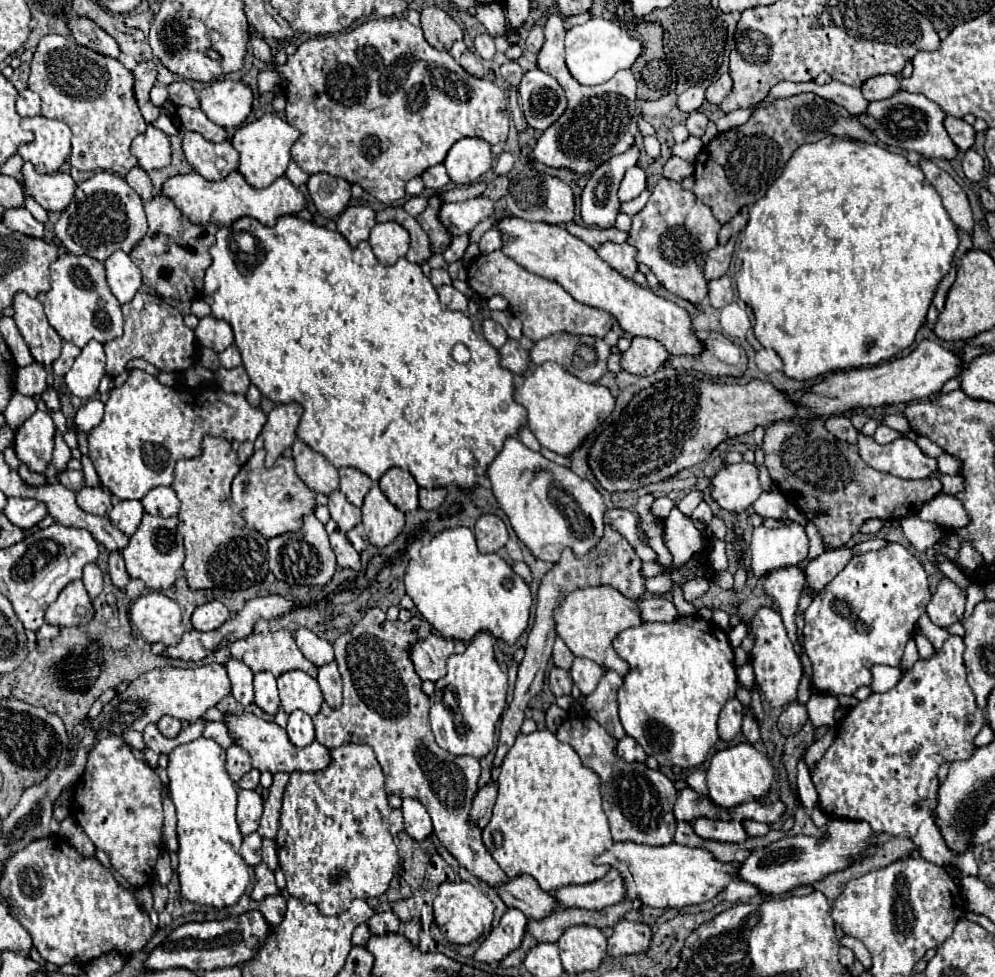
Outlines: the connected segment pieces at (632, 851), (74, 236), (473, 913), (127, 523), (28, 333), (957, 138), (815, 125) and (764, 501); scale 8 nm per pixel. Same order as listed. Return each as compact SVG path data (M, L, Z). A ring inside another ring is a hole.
M614 843L612 849L602 853L596 859L596 865L608 863L618 869L626 883L626 897L628 899L642 899L644 905L650 907L686 907L686 905L700 905L714 899L724 887L738 879L740 861L732 859L728 863L718 861L712 851L702 847L688 847L688 845L638 845L638 843Z
M98 171L76 187L76 195L62 211L54 233L70 253L104 261L114 251L130 253L138 239L144 237L146 229L148 223L140 195L124 181L124 177L110 171Z
M466 881L442 883L434 899L434 923L440 933L454 945L468 945L490 931L494 921L494 903L474 885Z
M118 501L110 511L110 521L116 529L120 529L124 535L130 537L140 525L142 515L144 515L144 507L140 501Z
M18 293L14 297L14 311L14 321L28 343L34 361L50 367L60 357L64 341L48 323L42 303L34 297Z
M946 115L946 131L948 135L952 137L952 141L958 145L960 151L966 151L974 145L974 139L972 139L972 125L968 125L966 121L962 119L956 119L952 115Z
M800 93L788 99L778 99L772 105L758 107L750 121L716 135L702 149L694 163L696 185L692 193L712 209L720 223L728 223L742 207L754 205L766 195L768 187L780 177L786 161L800 145L806 141L820 141L828 135L876 143L874 133L870 133L856 117L844 111L844 107L838 107L836 103L826 101L814 93ZM728 159L730 169L726 169Z
M778 491L772 493L762 493L756 501L754 501L754 511L760 513L762 517L772 517L772 519L780 519L784 515L784 511L788 509L788 501L784 499L784 495L780 495Z

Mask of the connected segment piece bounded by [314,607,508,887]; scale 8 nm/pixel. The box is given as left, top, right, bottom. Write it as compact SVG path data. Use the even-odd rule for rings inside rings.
M380 607L370 609L356 627L344 633L344 663L342 669L342 681L344 681L344 703L340 709L332 709L326 703L322 705L322 711L314 717L316 725L316 741L322 743L328 749L336 749L344 743L364 743L370 745L376 753L376 759L386 775L386 793L398 795L398 797L414 797L424 807L428 807L428 813L432 817L434 835L436 839L446 847L448 853L452 853L462 867L468 869L476 879L486 883L488 887L498 887L508 881L506 873L500 869L500 865L488 855L482 837L480 827L470 821L470 807L472 799L478 791L478 779L480 779L480 763L474 757L456 757L448 751L440 749L434 741L434 735L430 731L430 719L428 709L430 701L428 695L422 693L422 681L418 673L414 671L410 651L416 641L430 635L430 623L420 617L412 617L408 623L394 621L390 623Z

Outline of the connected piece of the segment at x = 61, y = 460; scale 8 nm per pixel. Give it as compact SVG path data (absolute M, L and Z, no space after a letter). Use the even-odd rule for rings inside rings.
M56 431L56 435L54 435L54 455L52 455L52 463L54 463L54 467L58 469L58 471L64 471L66 469L66 463L70 461L70 447L64 443L64 439L62 439L62 433L60 431Z

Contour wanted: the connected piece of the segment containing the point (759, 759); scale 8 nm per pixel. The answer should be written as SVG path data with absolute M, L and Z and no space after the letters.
M738 743L734 747L714 753L714 757L710 759L710 767L706 771L710 799L724 809L734 809L742 803L762 799L770 791L772 779L774 779L774 767L770 759L764 753L756 751L750 743Z

